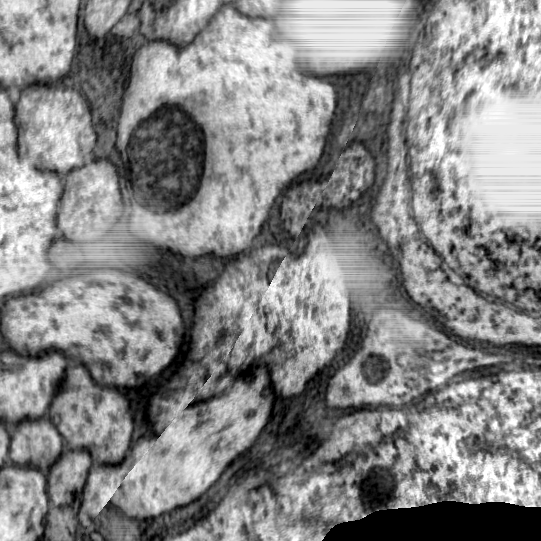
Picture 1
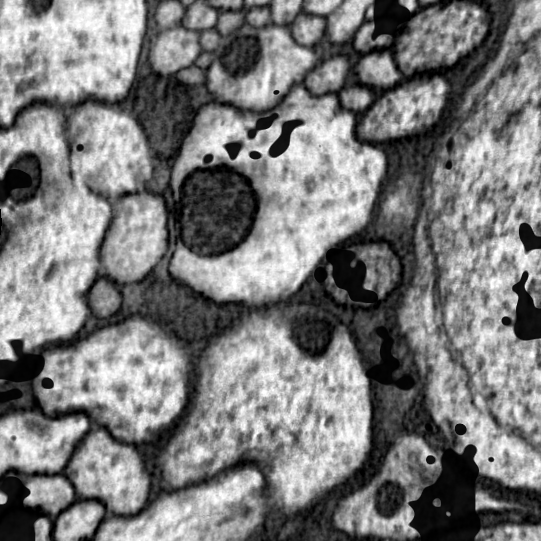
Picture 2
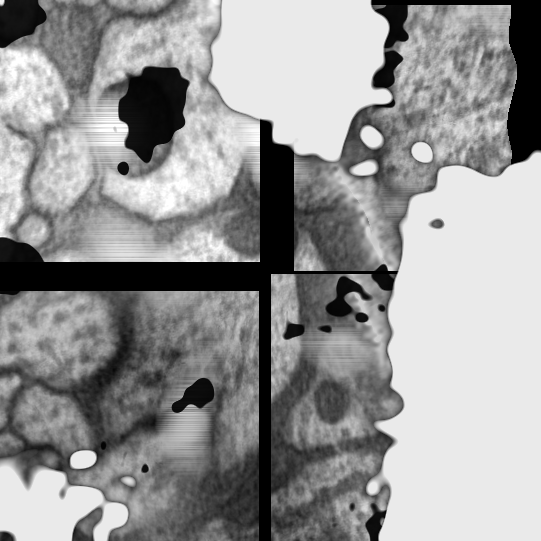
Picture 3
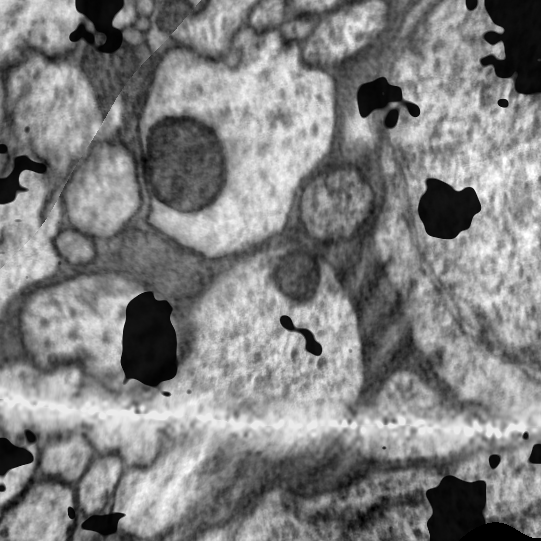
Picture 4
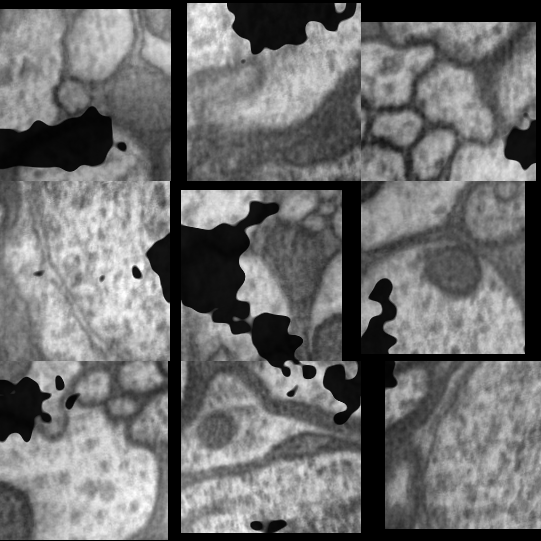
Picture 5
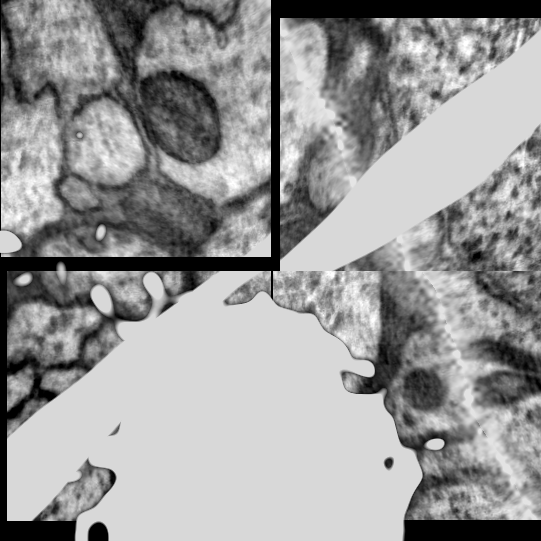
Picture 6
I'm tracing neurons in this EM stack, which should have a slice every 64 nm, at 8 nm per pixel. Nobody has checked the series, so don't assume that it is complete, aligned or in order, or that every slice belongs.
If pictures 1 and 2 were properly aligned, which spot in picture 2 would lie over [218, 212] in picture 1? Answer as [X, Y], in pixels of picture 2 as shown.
[259, 265]

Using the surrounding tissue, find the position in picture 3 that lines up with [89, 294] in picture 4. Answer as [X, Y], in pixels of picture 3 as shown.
[29, 309]

